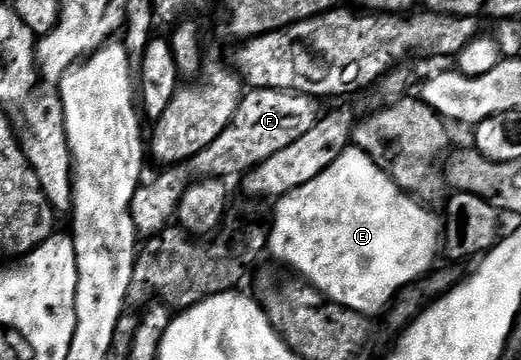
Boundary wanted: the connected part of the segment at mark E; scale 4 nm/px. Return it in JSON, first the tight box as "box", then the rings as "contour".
{"box":[268,147,438,317],"contour":[[[346,147],[315,181],[307,181],[307,185],[299,185],[299,189],[282,195],[274,207],[277,208],[271,211],[268,254],[282,259],[286,268],[296,272],[326,299],[366,317],[380,316],[407,284],[429,274],[438,262],[438,216],[436,219],[426,204],[406,193],[358,147]]]}

